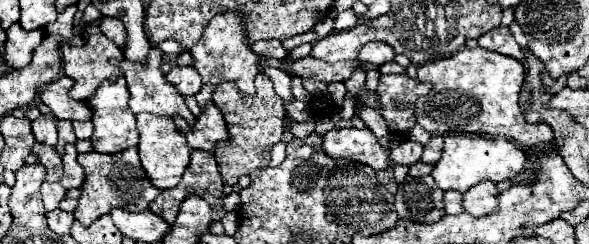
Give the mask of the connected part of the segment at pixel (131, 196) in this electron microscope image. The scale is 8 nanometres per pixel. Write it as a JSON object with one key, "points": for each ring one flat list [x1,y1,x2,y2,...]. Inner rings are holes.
{"points":[[128,148,120,154,78,154,78,162,86,170,86,180,82,184,82,196,78,200,74,216,86,228,92,226,100,216,110,214,112,208,124,208,126,212,144,212,148,210,148,204,160,194,160,188,152,186,140,164,138,148]]}

